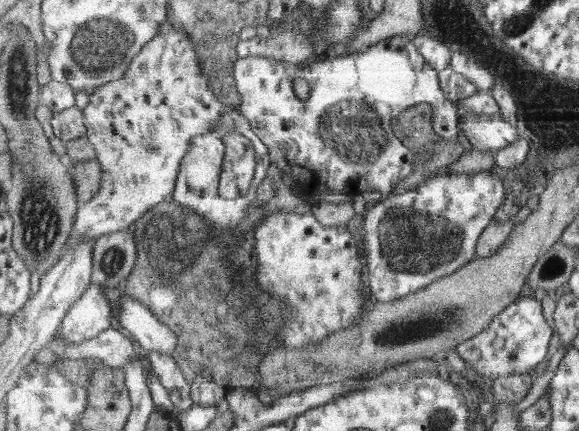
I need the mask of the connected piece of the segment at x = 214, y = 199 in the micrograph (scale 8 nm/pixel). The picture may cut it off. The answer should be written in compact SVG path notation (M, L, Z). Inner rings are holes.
M233 109L227 115L223 115L216 126L217 128L211 130L210 133L194 138L189 152L183 157L173 196L175 202L179 202L179 206L187 206L189 210L195 210L197 214L203 214L203 218L207 218L207 222L213 223L206 224L210 233L213 233L212 228L215 230L231 230L231 228L239 228L241 226L241 222L249 216L249 208L254 200L258 198L258 188L266 180L267 170L272 164L268 146L252 129L249 119L239 113L237 109ZM231 131L239 131L243 136L250 138L255 144L254 147L258 156L258 168L256 169L250 192L247 196L236 200L222 198L219 190L222 165L226 155L226 144L222 138Z

